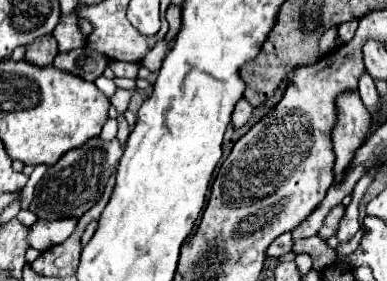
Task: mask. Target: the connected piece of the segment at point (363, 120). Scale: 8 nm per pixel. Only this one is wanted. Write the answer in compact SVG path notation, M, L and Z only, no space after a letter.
M343 92L337 100L337 120L333 132L333 152L335 152L335 178L341 180L349 162L353 160L357 148L363 144L369 130L369 112L357 92Z

